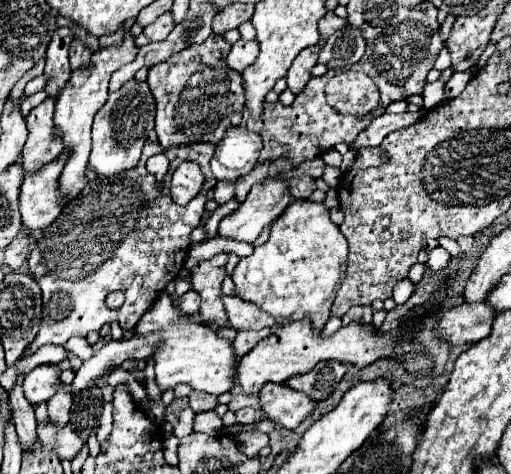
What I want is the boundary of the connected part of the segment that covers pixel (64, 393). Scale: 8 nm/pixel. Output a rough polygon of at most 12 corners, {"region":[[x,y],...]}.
{"region":[[60,385],[48,399],[52,425],[68,423],[72,405],[70,387]]}

